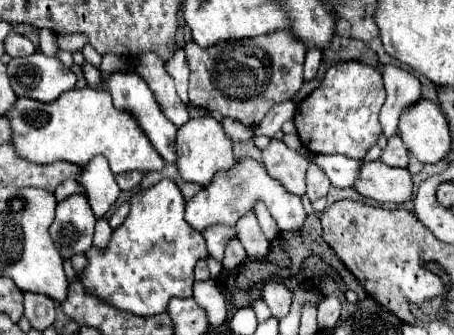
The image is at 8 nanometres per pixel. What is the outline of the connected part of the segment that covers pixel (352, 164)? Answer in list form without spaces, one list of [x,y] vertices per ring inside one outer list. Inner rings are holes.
[[[310,153],[310,161],[328,175],[334,187],[352,187],[352,181],[356,181],[356,165],[360,163],[356,159],[348,159],[344,155]]]

